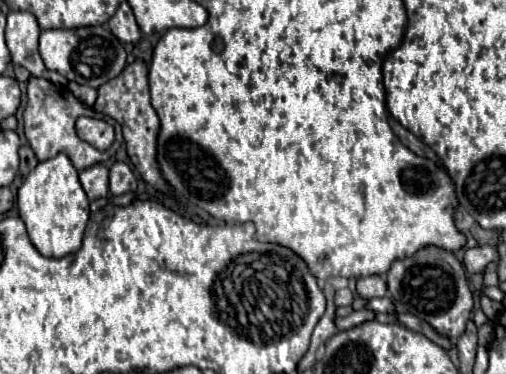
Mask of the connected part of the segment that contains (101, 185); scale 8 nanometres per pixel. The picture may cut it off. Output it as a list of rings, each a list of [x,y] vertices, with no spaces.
[[[93,165],[93,167],[87,167],[85,171],[79,171],[81,185],[83,185],[83,189],[91,201],[109,195],[107,175],[109,175],[109,171],[103,165]]]

